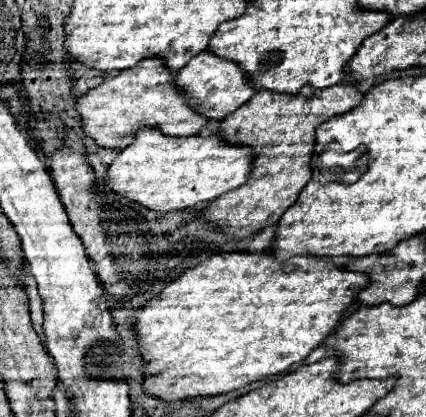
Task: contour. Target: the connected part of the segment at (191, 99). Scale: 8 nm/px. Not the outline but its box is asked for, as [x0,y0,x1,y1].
[172,51,256,119]

